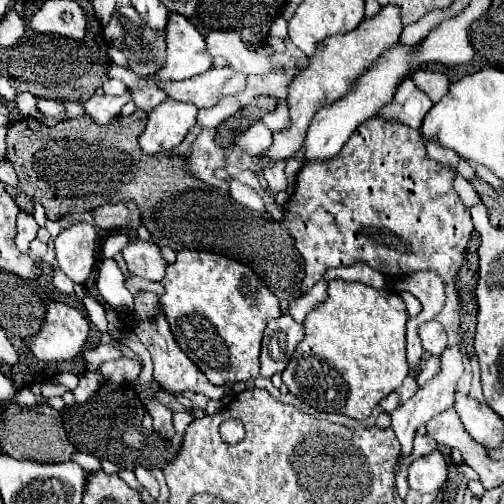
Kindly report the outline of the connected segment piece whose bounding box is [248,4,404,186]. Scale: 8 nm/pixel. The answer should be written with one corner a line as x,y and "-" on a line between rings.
386,4
380,8
380,12
376,16
364,20
356,30
352,30
348,34
330,36
322,44
318,44
316,52
308,58
308,66
302,68
288,86
286,104
288,104
288,112
290,112
290,126
274,132
272,146
268,150
264,150
264,154
254,156
252,164
248,168
260,180
262,186
266,186
264,170
280,160
290,160
300,150
300,146
304,142
304,132
306,132
312,116
320,108
344,98
352,90
354,80
358,80
358,76
362,76
362,70
368,70
376,62
378,56
382,56
388,48
394,48
398,44
402,28
404,26
402,26
400,8
396,8
394,4
390,4
390,6

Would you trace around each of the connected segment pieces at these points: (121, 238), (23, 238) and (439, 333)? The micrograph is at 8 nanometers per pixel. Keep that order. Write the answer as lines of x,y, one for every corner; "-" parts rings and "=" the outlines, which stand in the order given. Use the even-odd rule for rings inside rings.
112,234
106,238
104,246
102,246
102,254
104,258
114,258
116,254
122,252
122,248
128,244
128,236
126,234
=
20,212
18,214
18,234
16,234
16,246
20,252
28,252
28,244
36,238
36,232
38,232
38,224
34,220
32,214
26,214
26,212
=
438,320
424,322
418,328
418,334
420,334
420,340
422,340
422,348
428,350
430,354
442,354
444,348
448,346
448,334

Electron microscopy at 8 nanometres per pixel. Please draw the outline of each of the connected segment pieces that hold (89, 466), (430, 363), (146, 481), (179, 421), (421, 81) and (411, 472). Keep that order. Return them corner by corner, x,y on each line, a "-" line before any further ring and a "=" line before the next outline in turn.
76,452
76,454
74,454
74,462
78,462
78,464
88,472
88,474
102,470
100,460
94,458
94,456
90,456
90,454
84,454
84,452
=
430,356
426,360
426,364
424,364
418,380
416,380
418,382
418,388
422,388
426,382
430,382
438,372
440,372
440,356
=
136,466
136,468
134,468
134,474
136,474
138,482
150,492
150,496
156,498
156,496
158,496
158,482
156,482
156,478
150,474
150,470
144,468
144,466
=
174,412
174,428
178,434
184,434
188,424
192,422
194,418
188,414
188,412
=
420,70
418,72
418,80
414,82
416,86
420,86
420,90
428,92
430,100
432,102
438,102
450,88
450,78
446,74
440,74
440,72
426,72
426,70
=
432,452
428,456
416,458
408,466
408,486
420,494
436,492
446,480
446,460
442,452

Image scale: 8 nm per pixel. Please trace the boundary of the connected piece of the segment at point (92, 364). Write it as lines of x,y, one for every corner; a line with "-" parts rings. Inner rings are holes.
100,344
96,348
90,348
90,350
84,350
82,352
82,358
84,358
84,364
86,364
86,370
90,372
98,372
100,364
112,360
112,358
120,358
120,352
110,346
110,344

